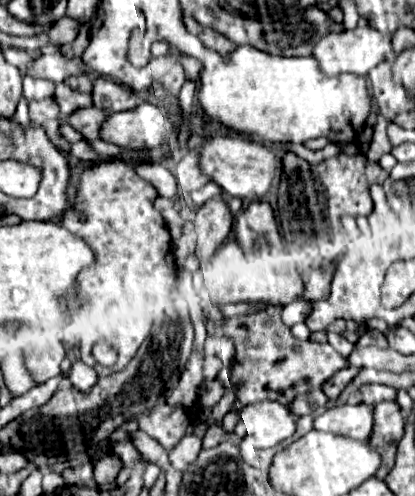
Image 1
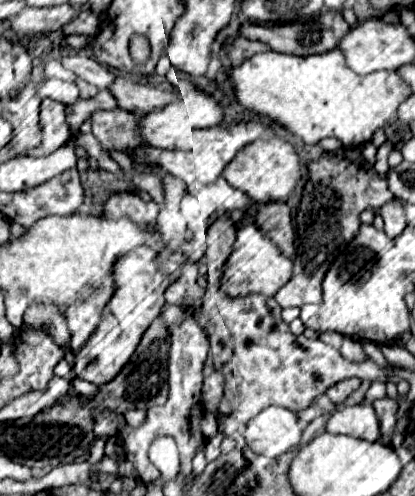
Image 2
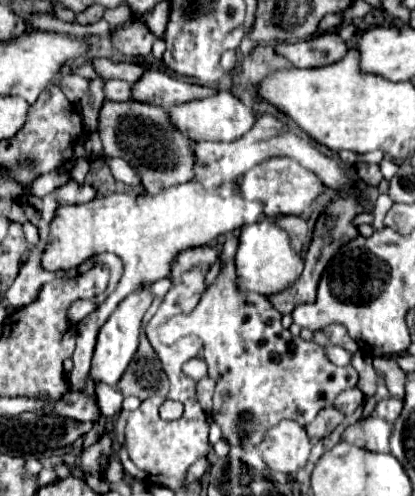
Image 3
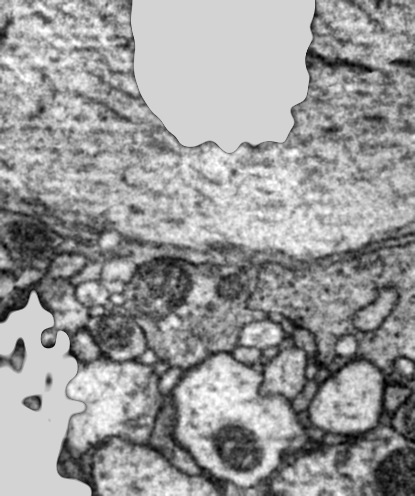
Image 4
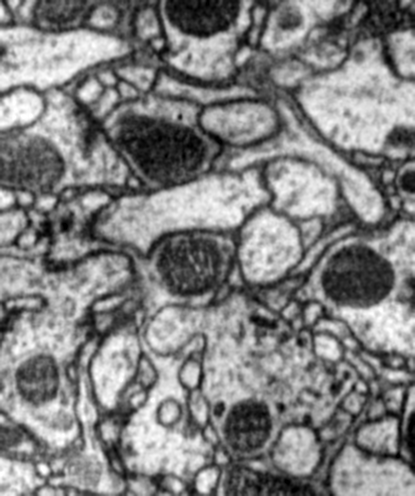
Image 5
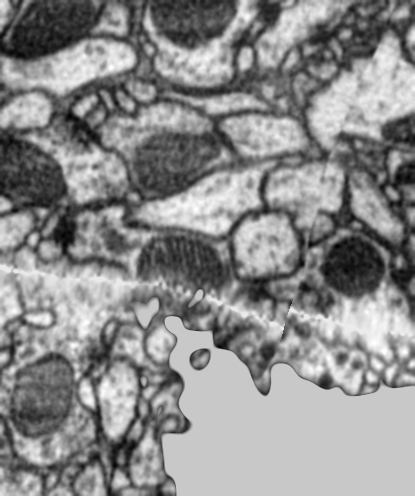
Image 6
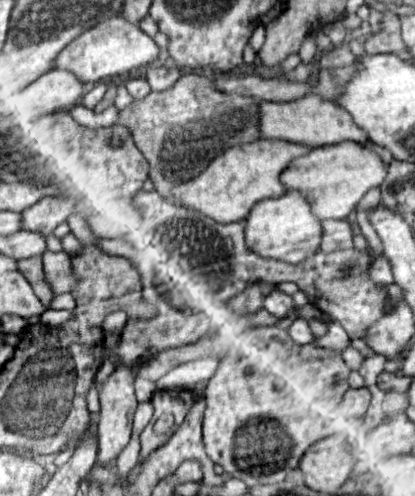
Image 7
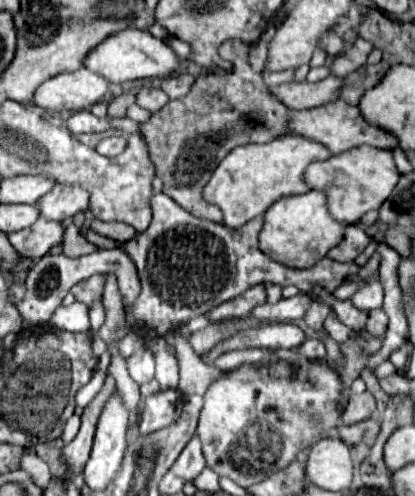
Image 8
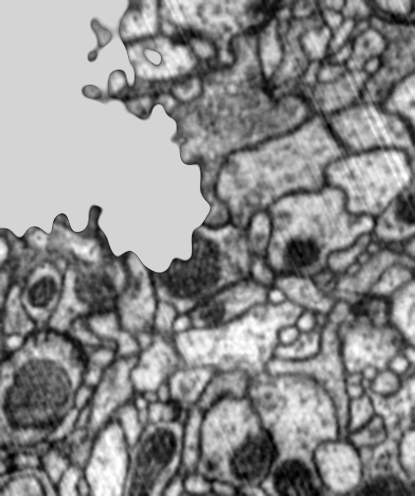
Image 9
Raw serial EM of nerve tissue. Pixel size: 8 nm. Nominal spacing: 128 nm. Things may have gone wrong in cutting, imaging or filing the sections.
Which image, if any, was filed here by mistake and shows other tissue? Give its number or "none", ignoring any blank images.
4

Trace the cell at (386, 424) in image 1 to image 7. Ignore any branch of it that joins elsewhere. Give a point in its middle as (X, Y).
(388, 382)

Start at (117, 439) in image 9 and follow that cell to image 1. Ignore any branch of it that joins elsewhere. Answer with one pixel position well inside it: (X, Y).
(135, 267)

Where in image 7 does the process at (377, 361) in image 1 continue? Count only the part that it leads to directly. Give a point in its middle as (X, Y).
(299, 332)

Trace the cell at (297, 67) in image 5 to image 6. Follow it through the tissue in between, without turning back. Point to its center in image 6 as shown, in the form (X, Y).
(303, 86)

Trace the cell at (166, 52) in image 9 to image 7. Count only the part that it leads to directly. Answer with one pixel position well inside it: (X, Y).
(112, 48)

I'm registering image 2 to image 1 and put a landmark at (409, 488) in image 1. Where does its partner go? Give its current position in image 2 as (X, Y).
(405, 490)

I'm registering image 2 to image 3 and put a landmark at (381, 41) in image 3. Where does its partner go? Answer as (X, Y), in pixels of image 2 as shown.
(380, 31)

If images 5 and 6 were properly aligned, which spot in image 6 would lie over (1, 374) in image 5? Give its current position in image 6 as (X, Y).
(4, 385)

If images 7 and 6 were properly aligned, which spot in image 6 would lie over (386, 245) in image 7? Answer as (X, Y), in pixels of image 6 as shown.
(387, 239)

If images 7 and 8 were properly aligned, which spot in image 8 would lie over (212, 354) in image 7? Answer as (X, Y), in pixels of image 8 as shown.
(207, 350)

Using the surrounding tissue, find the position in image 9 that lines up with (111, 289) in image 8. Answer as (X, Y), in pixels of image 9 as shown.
(111, 289)

